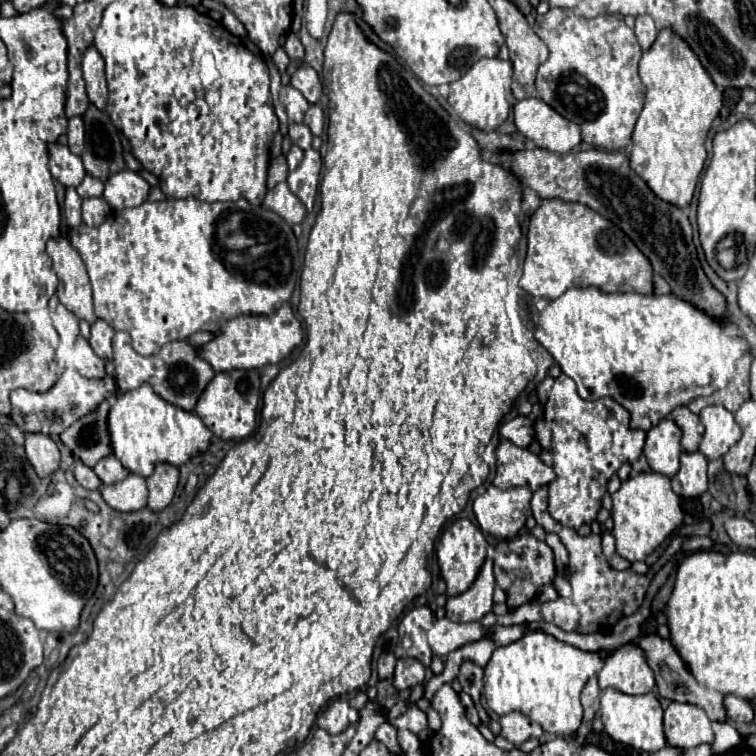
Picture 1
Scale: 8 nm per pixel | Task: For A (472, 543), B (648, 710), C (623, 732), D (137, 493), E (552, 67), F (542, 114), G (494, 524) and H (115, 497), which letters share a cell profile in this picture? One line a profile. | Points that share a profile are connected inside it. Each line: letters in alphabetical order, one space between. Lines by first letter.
A
B C
D H
E
F
G

